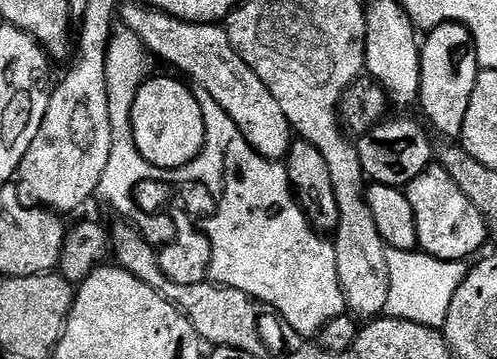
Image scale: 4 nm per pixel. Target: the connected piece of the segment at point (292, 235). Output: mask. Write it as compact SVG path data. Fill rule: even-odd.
M121 24L111 29L105 56L108 118L111 121L111 151L107 167L100 178L97 197L108 202L125 221L141 229L150 238L157 238L162 228L160 216L176 208L184 208L185 217L193 222L212 244L210 278L219 286L236 288L257 300L263 307L271 306L282 317L281 321L299 336L314 336L326 323L343 317L346 301L338 283L336 252L333 241L314 229L306 220L306 213L298 205L290 177L281 161L260 156L244 140L228 112L213 99L207 89L196 88L194 95L204 115L205 144L191 162L178 169L160 169L141 156L136 148L132 128L132 108L142 84L149 79L152 56L131 29Z

